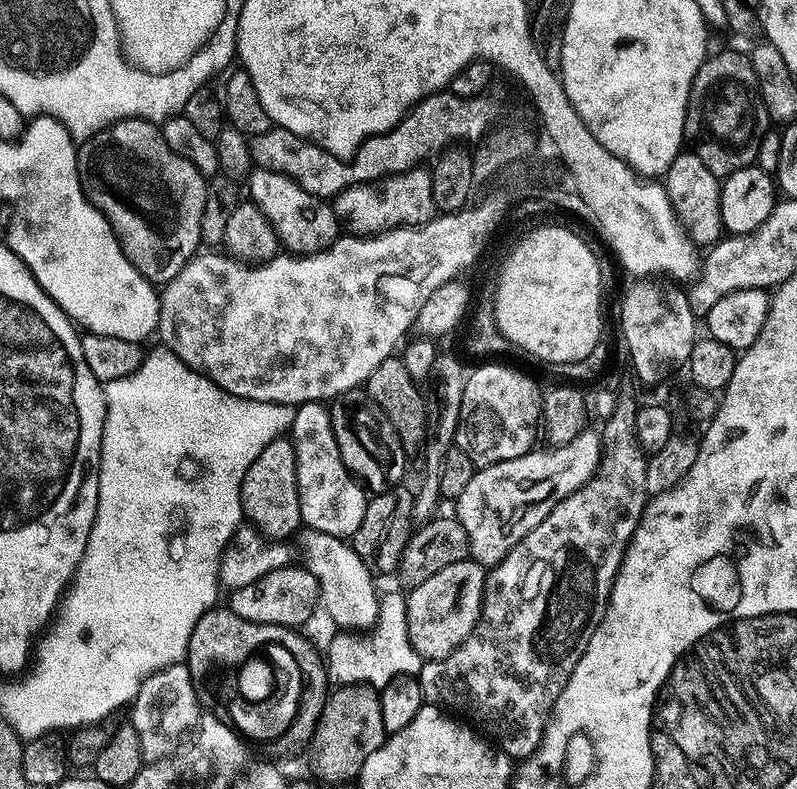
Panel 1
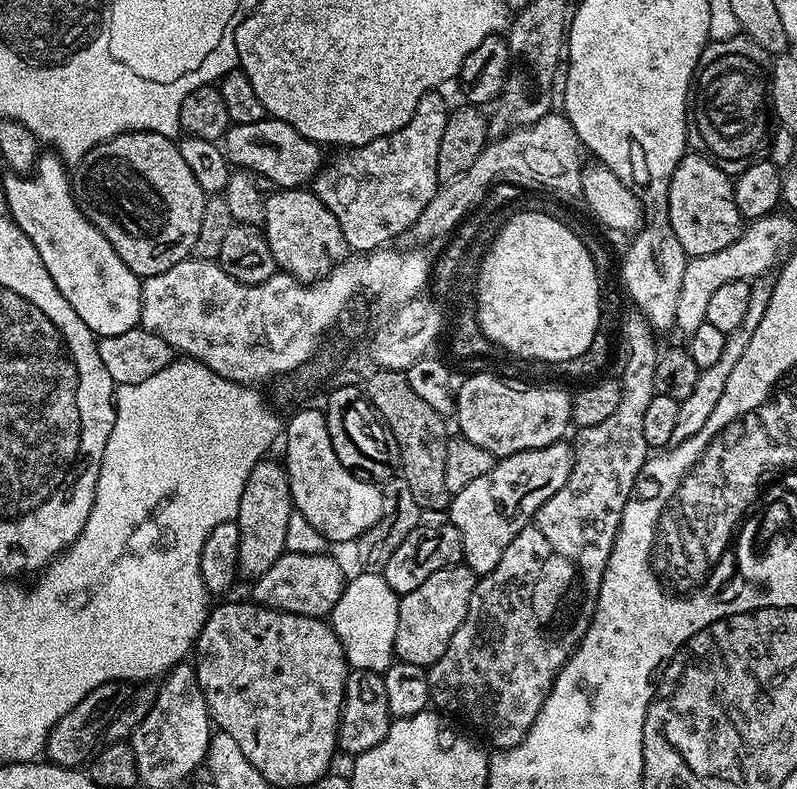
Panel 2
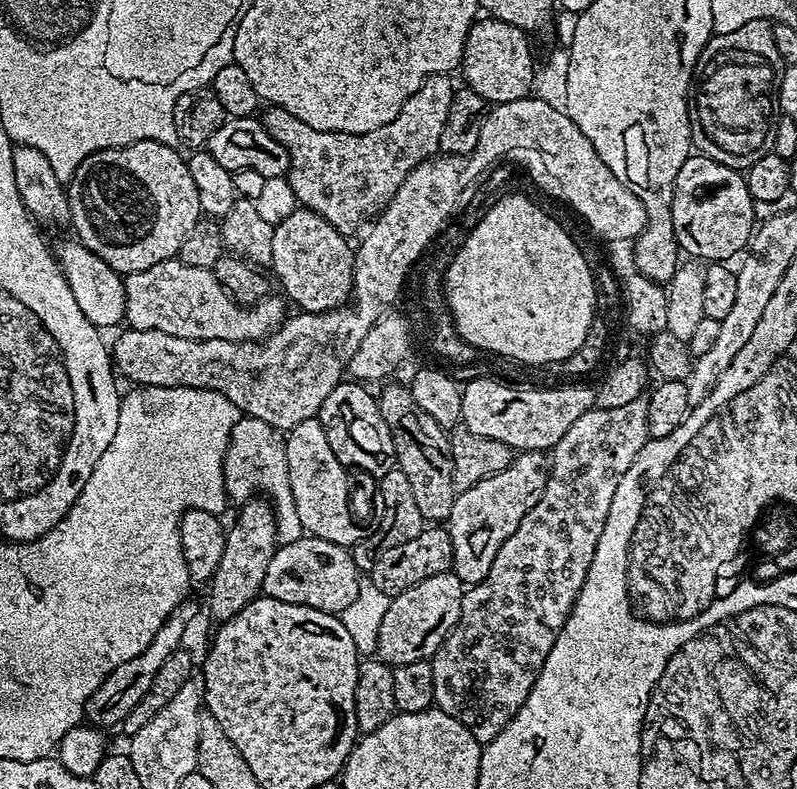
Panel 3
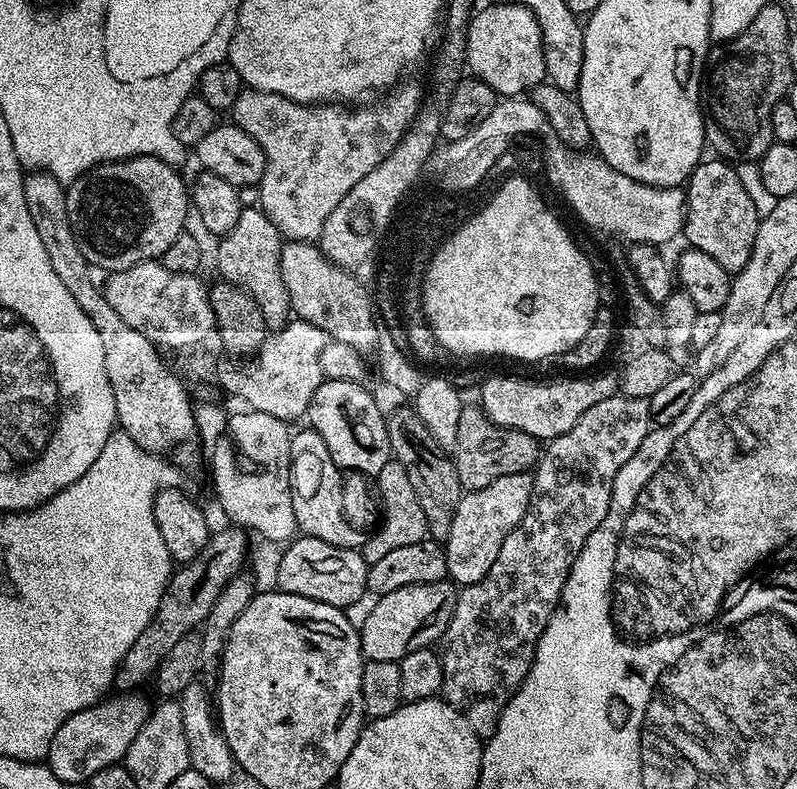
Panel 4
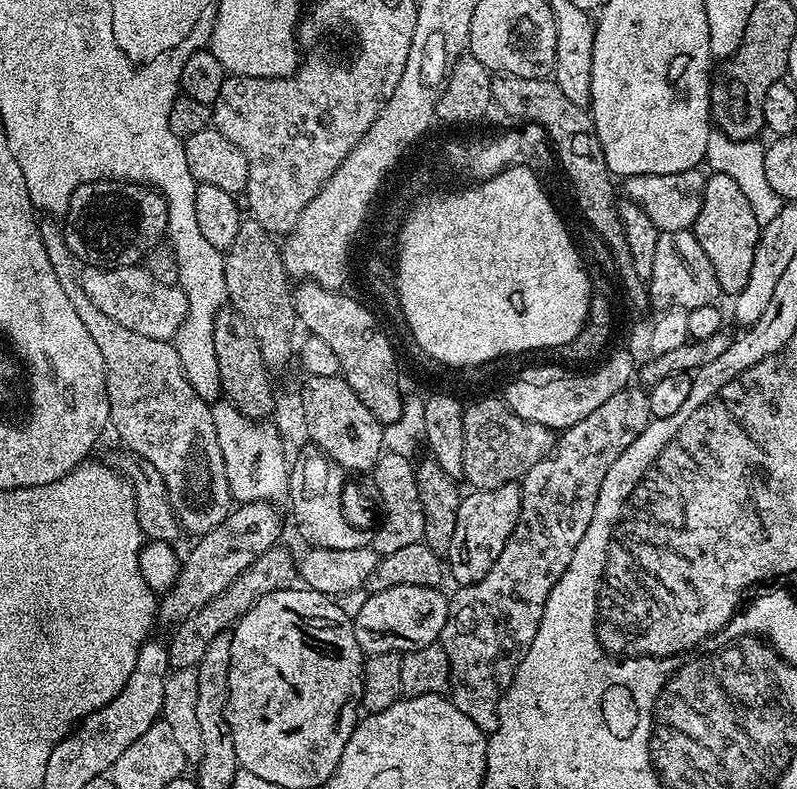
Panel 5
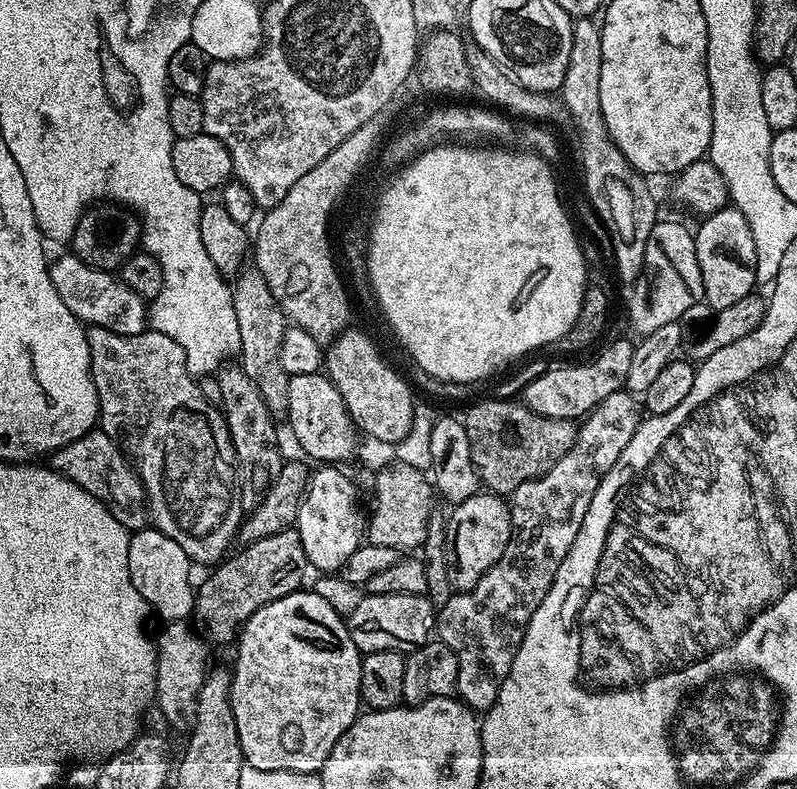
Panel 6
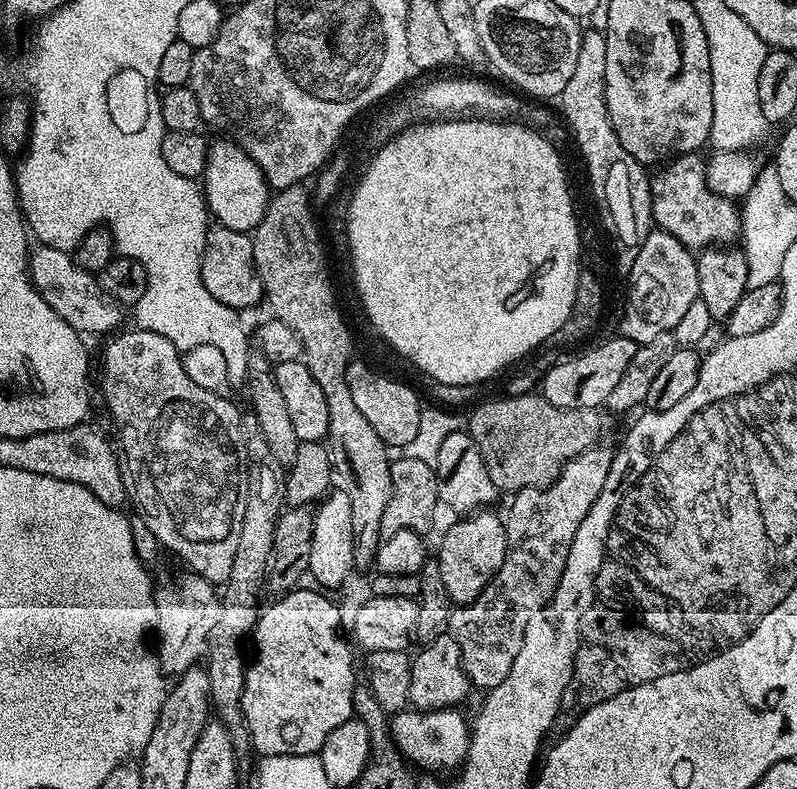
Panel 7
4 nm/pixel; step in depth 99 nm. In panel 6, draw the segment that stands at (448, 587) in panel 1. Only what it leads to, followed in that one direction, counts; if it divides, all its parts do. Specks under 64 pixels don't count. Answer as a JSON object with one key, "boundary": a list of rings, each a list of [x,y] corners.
{"boundary":[[[367,594],[358,602],[354,614],[346,617],[348,633],[354,638],[361,654],[390,650],[410,653],[433,639],[438,615],[437,605],[427,595],[418,594]]]}

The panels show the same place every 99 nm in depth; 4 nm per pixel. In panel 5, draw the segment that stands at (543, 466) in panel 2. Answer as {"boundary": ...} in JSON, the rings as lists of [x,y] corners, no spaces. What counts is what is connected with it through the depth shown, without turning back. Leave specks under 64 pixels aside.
{"boundary":[[[519,483],[481,488],[469,493],[469,496],[467,493],[461,499],[458,506],[458,526],[454,530],[454,542],[450,542],[446,557],[447,571],[460,586],[486,578],[490,566],[494,566],[498,554],[502,554],[502,546],[506,546],[514,530],[522,506]]]}

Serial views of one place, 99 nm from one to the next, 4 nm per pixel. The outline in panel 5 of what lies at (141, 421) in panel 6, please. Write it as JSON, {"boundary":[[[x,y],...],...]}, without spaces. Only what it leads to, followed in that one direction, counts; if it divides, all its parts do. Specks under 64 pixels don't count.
{"boundary":[[[55,219],[40,220],[40,237],[42,246],[46,246],[46,258],[50,258],[50,266],[54,266],[54,274],[58,274],[62,290],[66,290],[66,298],[70,298],[78,319],[86,325],[90,338],[94,338],[98,354],[102,354],[111,431],[116,431],[127,451],[141,456],[162,474],[170,506],[181,529],[185,533],[193,532],[193,537],[201,537],[218,526],[234,508],[209,401],[194,394],[194,386],[184,376],[175,343],[145,338],[134,334],[134,330],[126,330],[126,326],[118,326],[118,322],[106,318],[86,298],[78,279],[78,261],[70,246],[66,246],[63,227]]]}

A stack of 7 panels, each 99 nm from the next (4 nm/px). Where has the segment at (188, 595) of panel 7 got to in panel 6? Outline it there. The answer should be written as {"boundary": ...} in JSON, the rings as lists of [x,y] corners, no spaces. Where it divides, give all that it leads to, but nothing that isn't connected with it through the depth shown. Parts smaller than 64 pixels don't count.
{"boundary":[[[168,622],[163,625],[164,633],[156,650],[156,694],[155,707],[160,707],[164,720],[176,728],[187,729],[190,724],[190,713],[193,711],[198,690],[202,690],[204,675],[209,670],[209,645],[195,631],[188,629],[184,622]]]}

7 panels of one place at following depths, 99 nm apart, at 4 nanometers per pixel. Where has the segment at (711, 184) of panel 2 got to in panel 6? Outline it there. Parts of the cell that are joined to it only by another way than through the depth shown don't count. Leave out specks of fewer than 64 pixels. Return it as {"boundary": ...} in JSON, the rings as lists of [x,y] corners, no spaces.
{"boundary":[[[735,206],[719,208],[699,221],[700,229],[695,229],[696,253],[698,254],[698,270],[702,270],[702,286],[704,287],[703,303],[712,307],[713,313],[726,310],[726,306],[734,306],[742,298],[753,295],[756,283],[756,267],[758,266],[758,250],[754,250],[754,234],[750,234],[750,222],[746,222],[746,214]]]}

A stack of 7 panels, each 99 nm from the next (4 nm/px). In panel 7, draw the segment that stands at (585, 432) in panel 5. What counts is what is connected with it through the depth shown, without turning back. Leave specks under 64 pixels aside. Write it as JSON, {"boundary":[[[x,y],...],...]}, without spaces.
{"boundary":[[[603,443],[595,444],[593,448],[582,450],[582,454],[570,458],[560,477],[549,488],[527,488],[511,497],[512,505],[506,515],[508,549],[498,574],[490,578],[486,590],[482,590],[474,602],[453,607],[448,614],[448,632],[454,642],[458,642],[468,683],[473,689],[491,690],[502,682],[502,678],[506,678],[506,674],[510,674],[510,666],[514,666],[514,658],[518,658],[518,650],[522,650],[522,638],[526,634],[526,626],[530,626],[530,618],[534,618],[534,614],[538,614],[538,610],[542,610],[542,606],[546,606],[556,593],[574,534],[578,534],[582,518],[590,514],[590,506],[598,502],[598,494],[602,494],[602,486],[606,486],[606,478],[610,474],[614,452],[604,447]]]}

